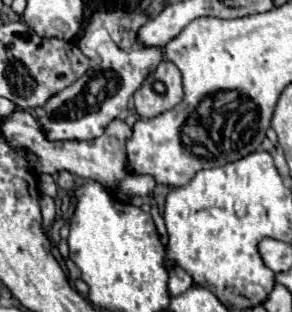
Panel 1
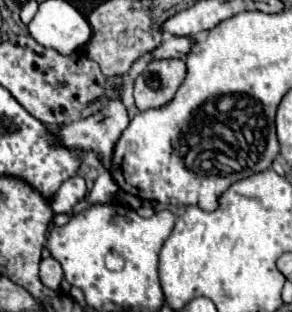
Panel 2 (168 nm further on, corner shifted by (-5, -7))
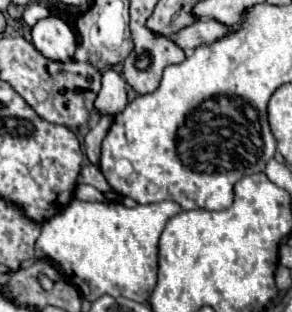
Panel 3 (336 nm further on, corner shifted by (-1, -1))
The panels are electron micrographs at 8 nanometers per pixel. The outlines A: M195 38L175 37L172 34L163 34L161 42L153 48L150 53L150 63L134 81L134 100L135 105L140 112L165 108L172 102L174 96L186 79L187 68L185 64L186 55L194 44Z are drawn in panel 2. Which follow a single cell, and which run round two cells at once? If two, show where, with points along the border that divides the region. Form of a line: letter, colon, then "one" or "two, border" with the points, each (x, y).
A: two, border (184, 60), (173, 57), (152, 61)

